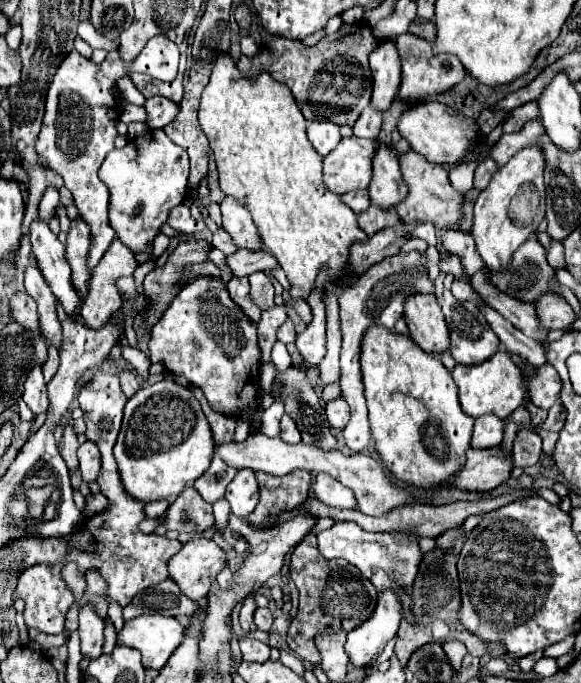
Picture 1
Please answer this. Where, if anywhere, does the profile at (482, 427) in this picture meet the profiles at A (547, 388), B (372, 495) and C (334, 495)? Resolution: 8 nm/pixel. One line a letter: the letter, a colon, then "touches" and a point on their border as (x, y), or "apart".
A: apart
B: apart
C: apart

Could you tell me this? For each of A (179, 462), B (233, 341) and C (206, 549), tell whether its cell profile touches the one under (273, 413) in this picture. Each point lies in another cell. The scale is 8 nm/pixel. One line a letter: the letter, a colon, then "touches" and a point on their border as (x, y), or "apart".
A: apart
B: touches (261, 421)
C: apart

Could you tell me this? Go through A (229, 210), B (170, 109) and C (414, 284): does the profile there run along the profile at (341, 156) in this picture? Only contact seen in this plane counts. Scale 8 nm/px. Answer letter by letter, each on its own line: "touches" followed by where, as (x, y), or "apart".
A: apart
B: apart
C: apart

